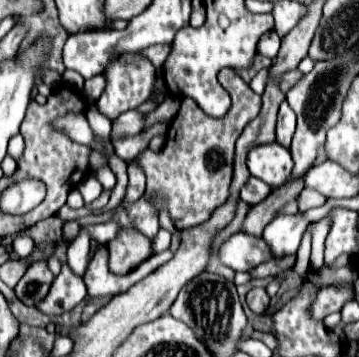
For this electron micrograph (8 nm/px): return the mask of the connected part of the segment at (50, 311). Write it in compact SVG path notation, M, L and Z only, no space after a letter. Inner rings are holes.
M60 243L60 245L56 247L56 253L54 253L54 255L60 259L62 271L60 271L60 275L54 279L48 297L44 297L44 301L40 301L40 305L36 305L42 313L46 313L46 315L50 315L50 317L74 309L74 307L86 297L84 279L78 277L78 275L68 267L66 249L68 249L66 243Z

